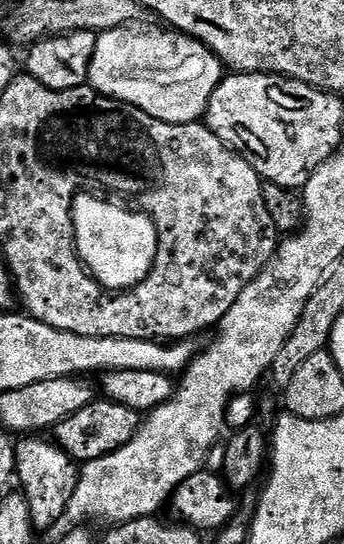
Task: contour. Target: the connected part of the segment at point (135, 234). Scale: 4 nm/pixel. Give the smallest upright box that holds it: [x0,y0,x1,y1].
[71,194,159,290]

